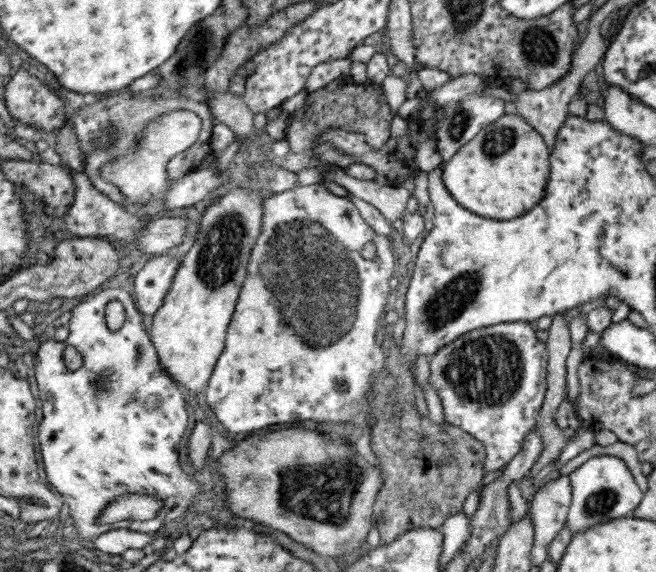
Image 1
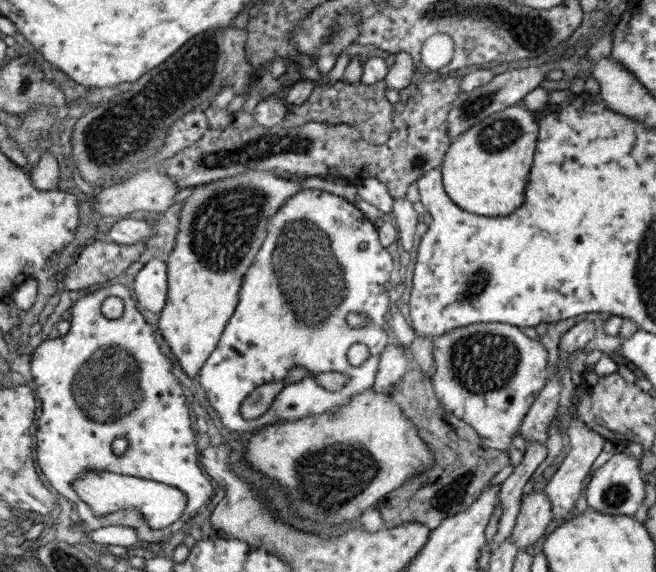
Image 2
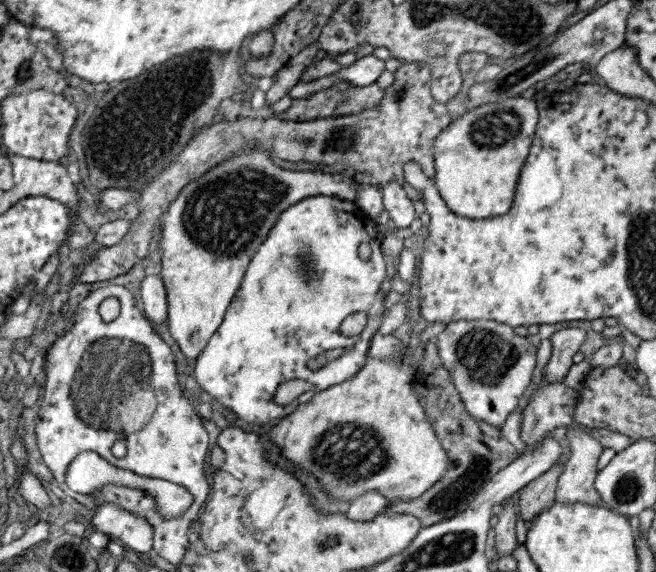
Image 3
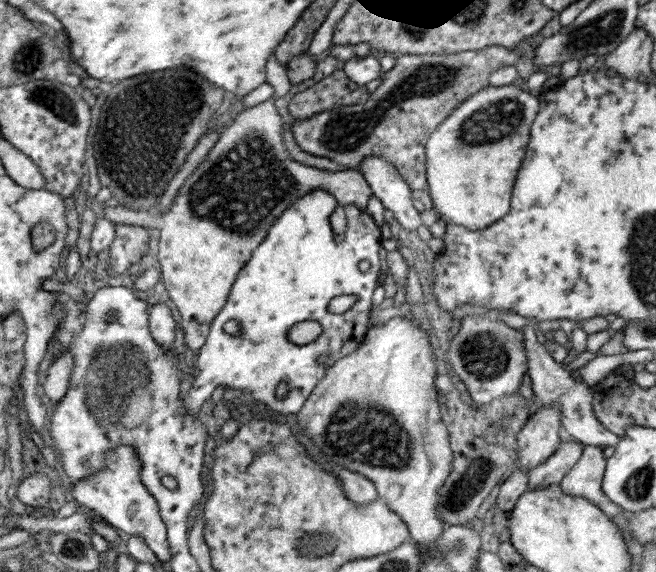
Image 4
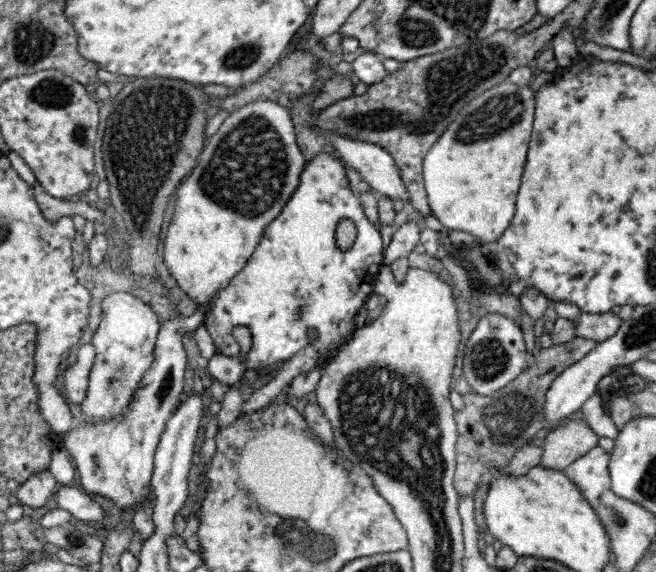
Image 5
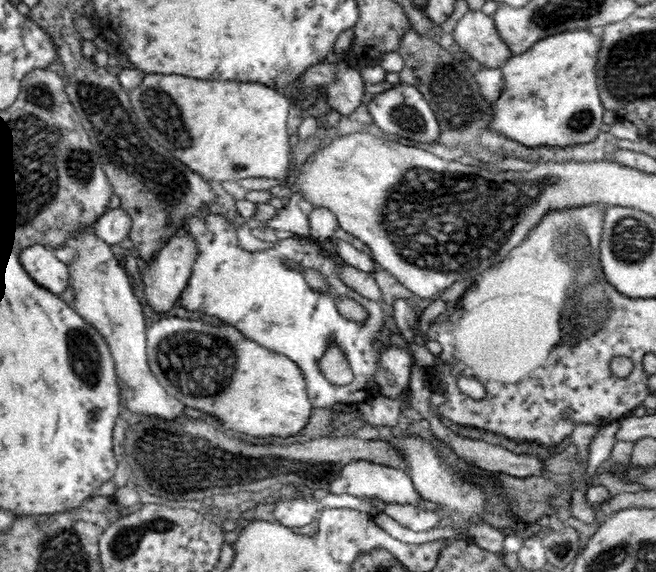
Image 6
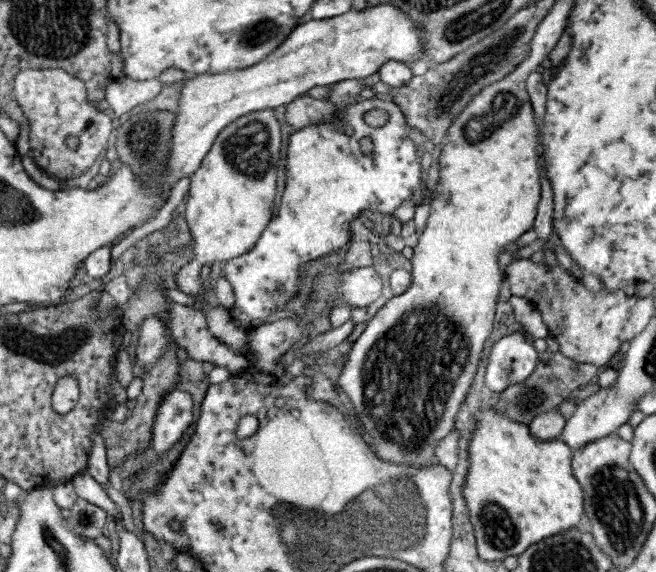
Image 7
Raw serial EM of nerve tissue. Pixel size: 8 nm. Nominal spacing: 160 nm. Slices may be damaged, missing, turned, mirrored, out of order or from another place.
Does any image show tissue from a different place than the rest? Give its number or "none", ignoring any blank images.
none

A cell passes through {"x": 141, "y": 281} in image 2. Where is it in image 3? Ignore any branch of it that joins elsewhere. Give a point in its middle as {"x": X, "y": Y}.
{"x": 154, "y": 295}

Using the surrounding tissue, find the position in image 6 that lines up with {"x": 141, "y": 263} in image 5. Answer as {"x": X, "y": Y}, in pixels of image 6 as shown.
{"x": 298, "y": 472}

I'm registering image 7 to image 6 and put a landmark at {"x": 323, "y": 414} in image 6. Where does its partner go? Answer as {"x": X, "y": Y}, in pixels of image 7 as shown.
{"x": 200, "y": 286}

